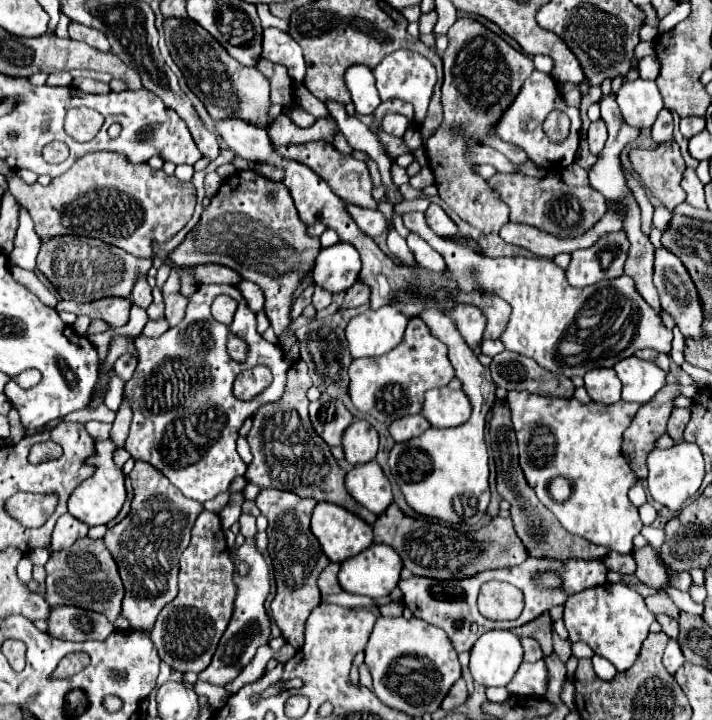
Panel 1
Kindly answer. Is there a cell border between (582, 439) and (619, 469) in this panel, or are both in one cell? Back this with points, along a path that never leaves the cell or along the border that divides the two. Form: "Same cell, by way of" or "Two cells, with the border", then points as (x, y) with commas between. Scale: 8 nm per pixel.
Same cell, by way of (596, 464)

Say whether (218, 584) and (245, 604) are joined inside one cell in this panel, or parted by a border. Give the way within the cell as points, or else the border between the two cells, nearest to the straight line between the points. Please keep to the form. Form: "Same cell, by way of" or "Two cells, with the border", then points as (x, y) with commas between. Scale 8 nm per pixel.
Two cells, with the border (214, 656), (220, 639), (224, 636), (234, 612), (234, 601), (237, 595), (237, 587), (233, 580), (233, 574), (235, 574)

